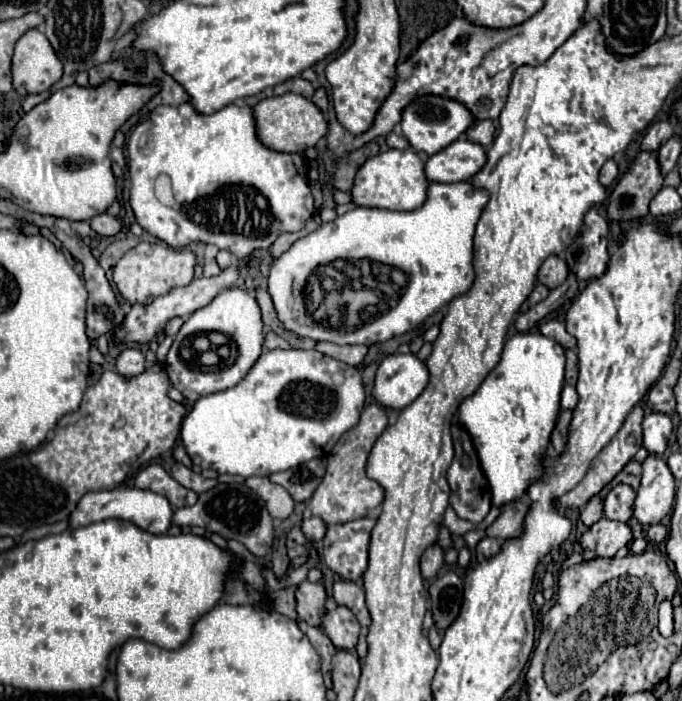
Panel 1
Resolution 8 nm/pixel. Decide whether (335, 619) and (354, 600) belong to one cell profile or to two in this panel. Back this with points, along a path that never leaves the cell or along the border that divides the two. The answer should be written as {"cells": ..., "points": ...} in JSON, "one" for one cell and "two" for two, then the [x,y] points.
{"cells":"two","points":[[333,604],[347,606],[354,613],[354,616],[356,616],[356,618],[358,619],[358,622],[361,624],[361,627]]}

